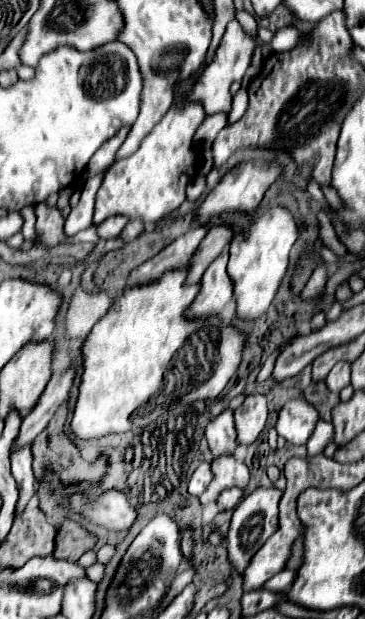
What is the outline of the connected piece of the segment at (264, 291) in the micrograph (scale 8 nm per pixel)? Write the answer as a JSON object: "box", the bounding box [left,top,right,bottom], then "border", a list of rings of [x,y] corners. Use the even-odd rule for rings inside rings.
{"box":[227,207,297,321],"border":[[[273,207],[265,215],[257,217],[247,231],[243,231],[231,241],[231,259],[227,271],[235,287],[239,319],[255,321],[269,309],[287,273],[289,251],[295,241],[297,241],[295,219],[287,209],[281,207]]]}

